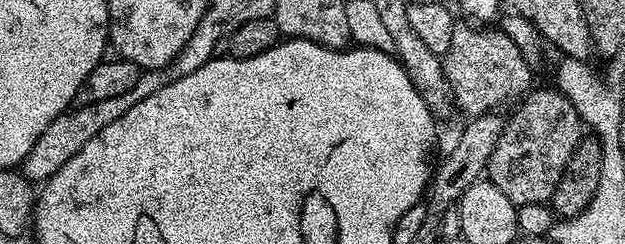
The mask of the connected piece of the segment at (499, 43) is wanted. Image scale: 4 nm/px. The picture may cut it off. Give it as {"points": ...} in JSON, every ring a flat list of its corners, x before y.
{"points":[[463,24,453,31,453,43,449,43,449,51,441,57,443,74,445,79,449,79,452,102,458,108,460,105,468,118,493,113,502,110,502,105,518,102,532,88,533,69,522,58,516,43,499,27]]}

